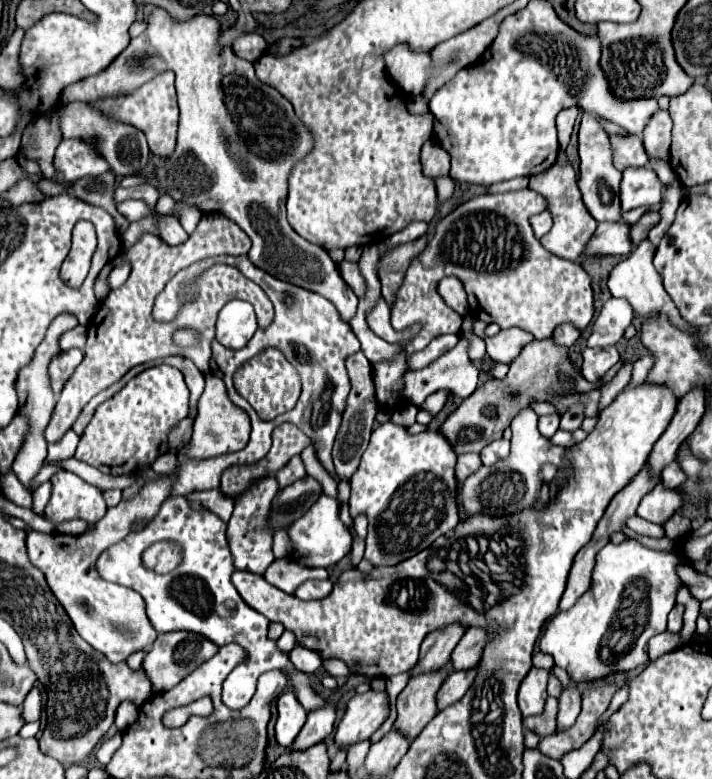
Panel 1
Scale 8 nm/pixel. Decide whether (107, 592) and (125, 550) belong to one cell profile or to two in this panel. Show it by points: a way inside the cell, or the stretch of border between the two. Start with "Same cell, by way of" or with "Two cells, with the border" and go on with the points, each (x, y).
Two cells, with the border (94, 562), (97, 572), (106, 581), (132, 588), (144, 598), (148, 619), (152, 627), (159, 634)

